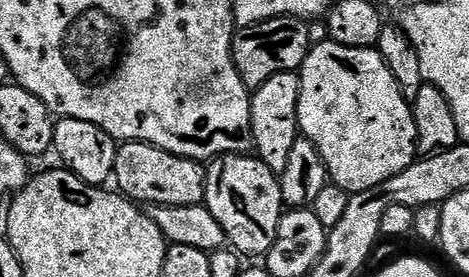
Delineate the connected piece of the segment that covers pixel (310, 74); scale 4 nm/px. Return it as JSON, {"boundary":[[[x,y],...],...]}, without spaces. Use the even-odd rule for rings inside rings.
{"boundary":[[[323,42],[309,50],[298,72],[300,135],[318,145],[331,186],[346,189],[354,196],[390,181],[390,177],[416,162],[414,113],[379,51]]]}

